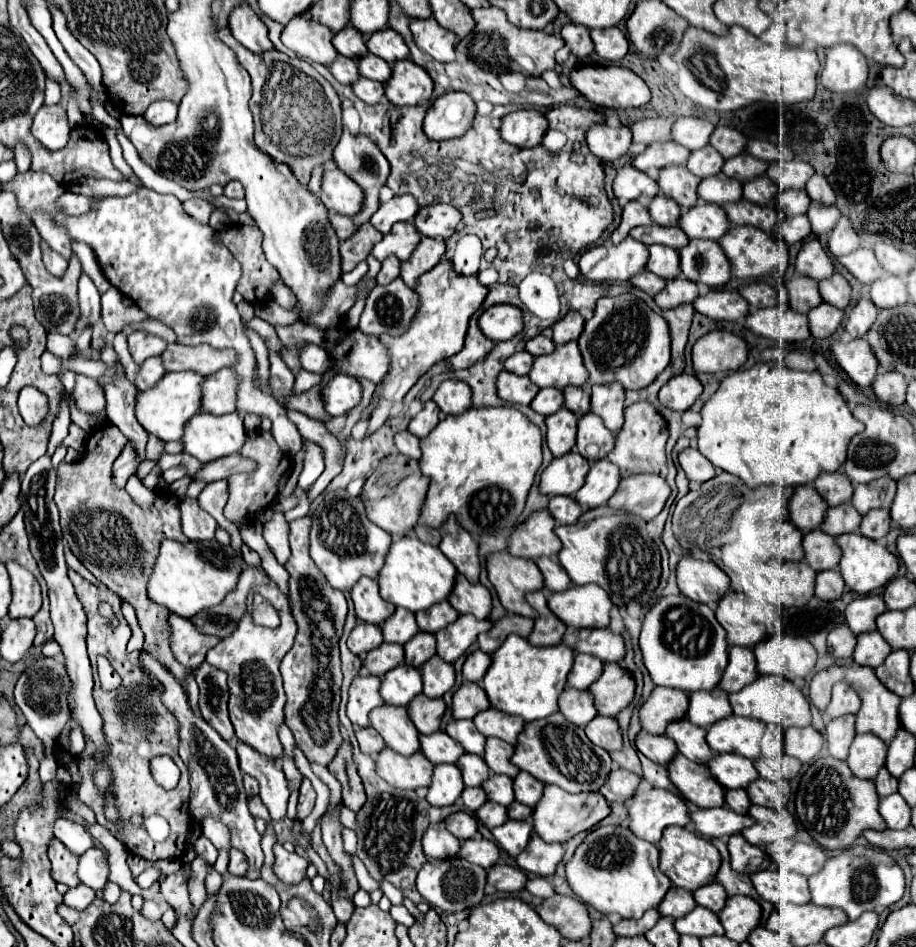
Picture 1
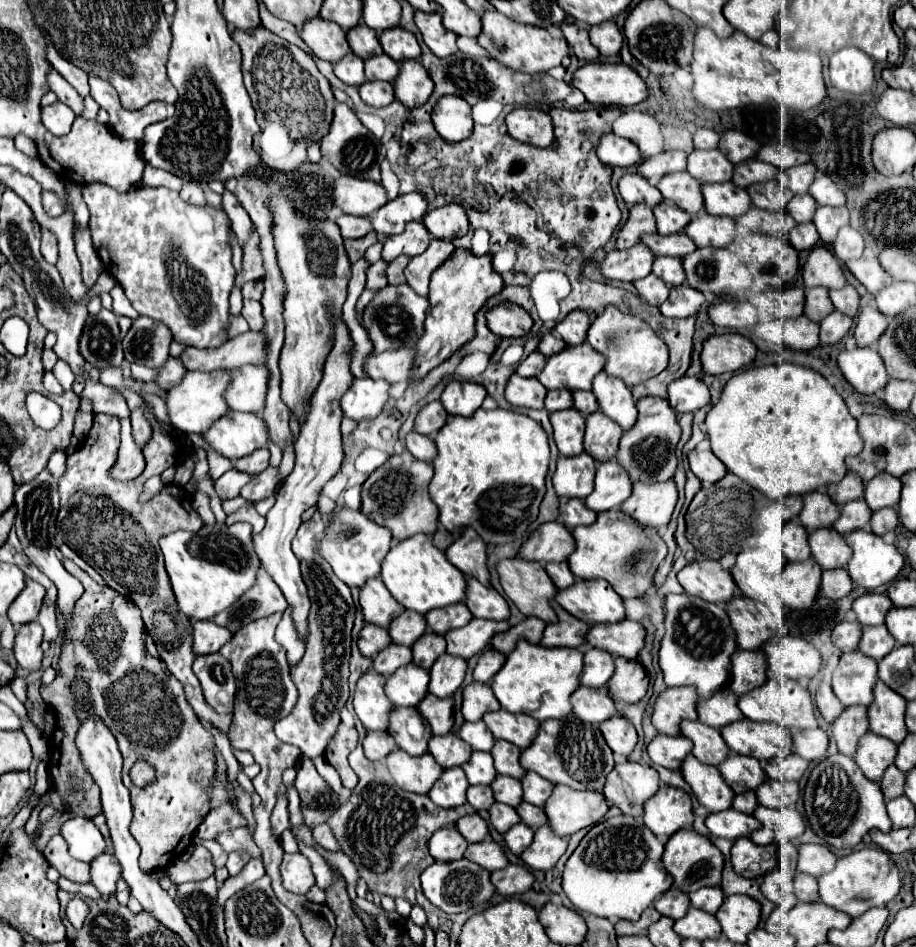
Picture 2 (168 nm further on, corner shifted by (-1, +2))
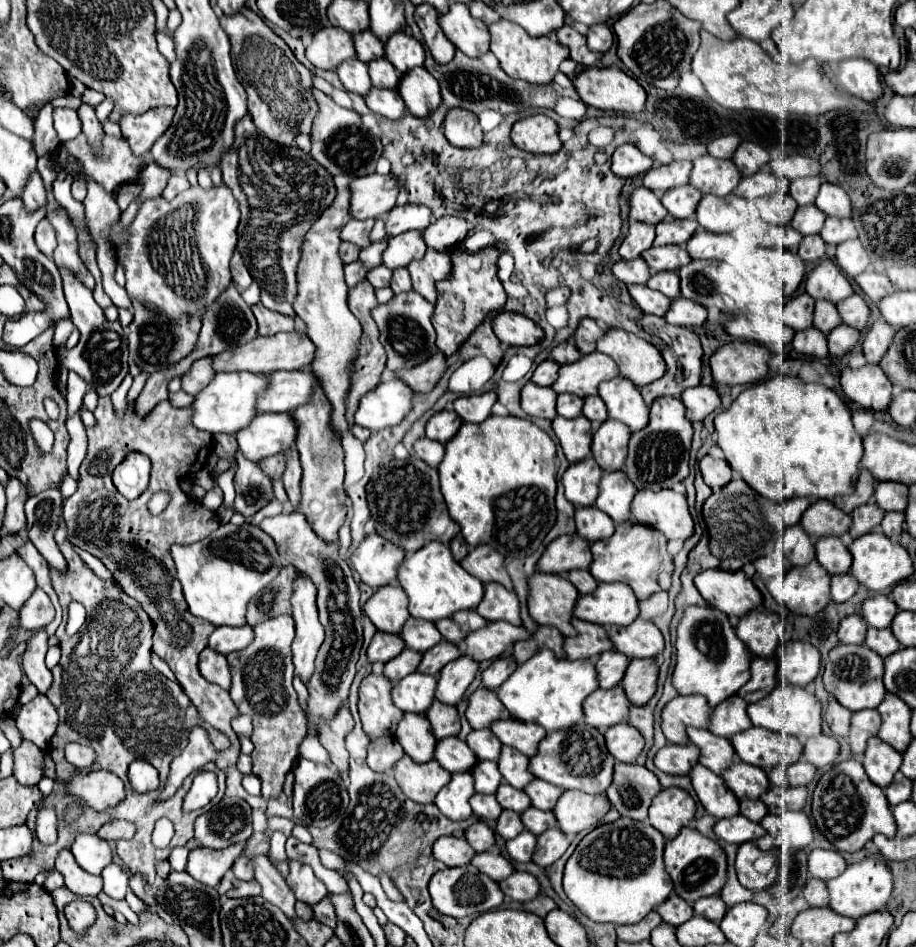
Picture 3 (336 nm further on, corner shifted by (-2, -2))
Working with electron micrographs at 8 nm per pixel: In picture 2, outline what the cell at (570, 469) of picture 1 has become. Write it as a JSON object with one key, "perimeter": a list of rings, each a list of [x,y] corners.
{"perimeter":[[[588,453],[576,457],[560,457],[556,473],[552,477],[554,489],[560,497],[586,499],[594,487],[596,461]]]}

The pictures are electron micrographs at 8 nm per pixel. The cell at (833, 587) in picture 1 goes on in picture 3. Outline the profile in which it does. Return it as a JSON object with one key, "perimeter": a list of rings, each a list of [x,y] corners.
{"perimeter":[[[849,573],[833,575],[831,577],[831,599],[837,603],[843,603],[855,595],[857,587],[859,587],[859,583],[857,583],[857,579],[853,579],[853,575],[849,575]]]}

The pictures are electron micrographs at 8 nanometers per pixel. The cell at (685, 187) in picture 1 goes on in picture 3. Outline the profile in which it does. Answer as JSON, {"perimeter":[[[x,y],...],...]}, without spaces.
{"perimeter":[[[681,185],[681,187],[669,189],[661,201],[663,201],[663,205],[671,217],[687,219],[695,213],[697,203],[701,201],[701,191],[697,191],[691,185]]]}

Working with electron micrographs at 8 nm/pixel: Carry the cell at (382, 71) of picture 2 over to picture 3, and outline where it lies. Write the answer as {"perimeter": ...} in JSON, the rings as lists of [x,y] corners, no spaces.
{"perimeter":[[[375,59],[369,63],[369,75],[373,87],[385,87],[385,89],[397,89],[399,75],[397,69],[387,59]]]}

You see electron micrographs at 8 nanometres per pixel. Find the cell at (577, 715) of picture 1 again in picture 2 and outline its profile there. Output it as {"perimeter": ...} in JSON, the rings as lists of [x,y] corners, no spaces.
{"perimeter":[[[580,687],[572,693],[574,715],[584,723],[602,723],[616,715],[616,705],[608,695],[608,687]]]}

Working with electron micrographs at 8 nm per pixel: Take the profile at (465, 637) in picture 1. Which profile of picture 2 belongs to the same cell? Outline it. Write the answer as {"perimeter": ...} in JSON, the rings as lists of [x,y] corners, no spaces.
{"perimeter":[[[474,617],[472,623],[460,629],[452,629],[448,631],[448,635],[444,635],[448,641],[448,653],[470,659],[472,655],[484,651],[496,633],[504,633],[508,629],[510,629],[508,621],[492,621],[492,619]]]}

